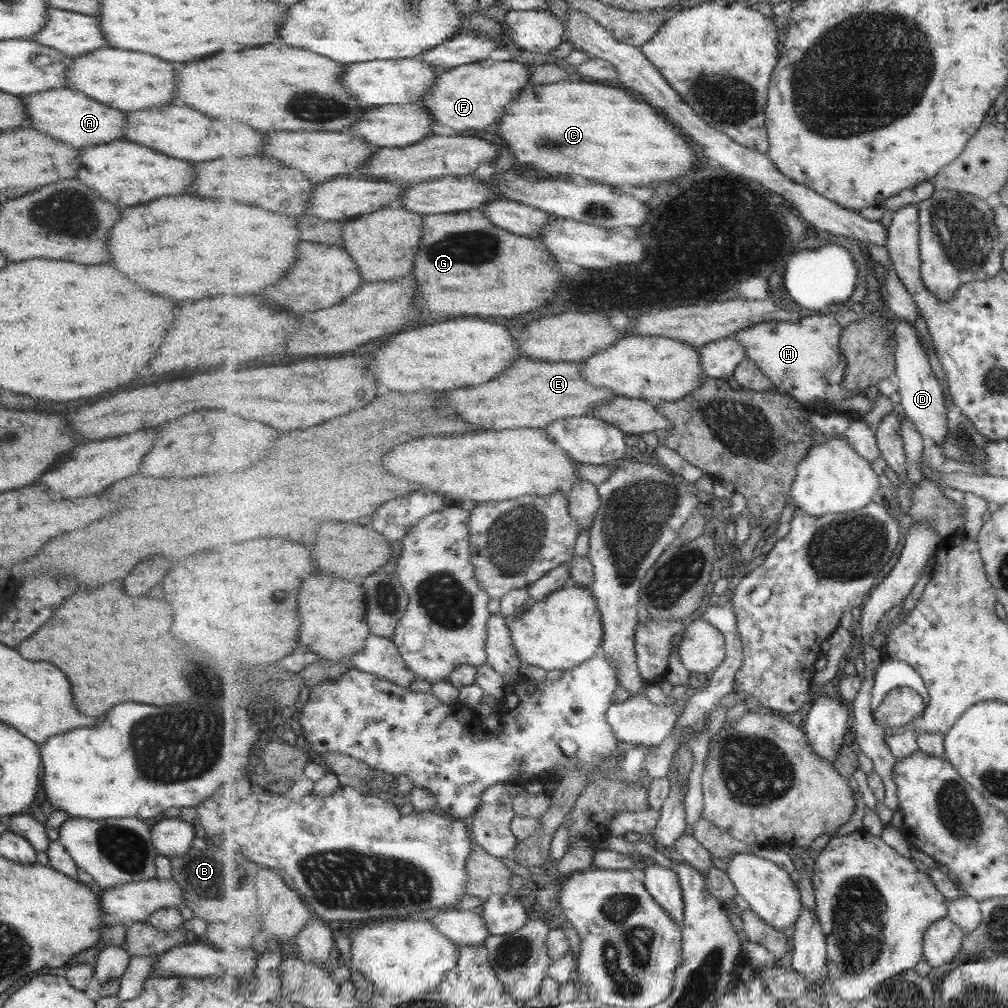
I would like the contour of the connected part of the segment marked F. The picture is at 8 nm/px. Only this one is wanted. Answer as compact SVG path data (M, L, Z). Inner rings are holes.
M485 59L479 63L471 63L462 67L441 70L436 84L427 91L425 107L427 114L435 123L447 125L457 133L477 133L489 124L497 124L505 108L518 97L521 90L528 86L532 75L531 68L519 61L497 61Z

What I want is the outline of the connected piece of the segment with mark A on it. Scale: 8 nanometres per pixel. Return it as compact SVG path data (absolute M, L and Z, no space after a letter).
M67 87L25 95L25 108L33 130L49 134L55 140L71 144L73 148L91 148L123 138L123 114L119 110L95 102L89 96Z

